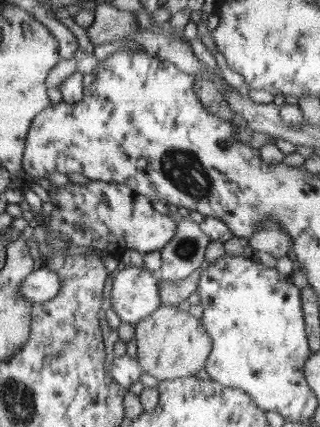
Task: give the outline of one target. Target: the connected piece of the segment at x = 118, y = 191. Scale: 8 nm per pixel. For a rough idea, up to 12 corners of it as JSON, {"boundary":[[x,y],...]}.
{"boundary":[[126,184],[48,192],[51,236],[161,250],[177,223]]}

